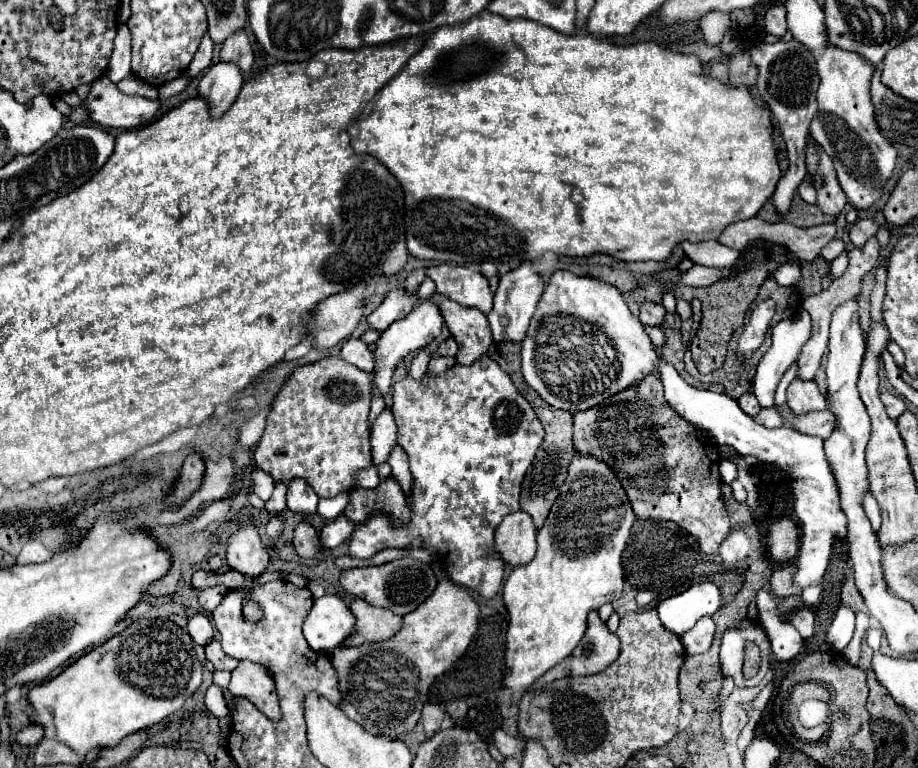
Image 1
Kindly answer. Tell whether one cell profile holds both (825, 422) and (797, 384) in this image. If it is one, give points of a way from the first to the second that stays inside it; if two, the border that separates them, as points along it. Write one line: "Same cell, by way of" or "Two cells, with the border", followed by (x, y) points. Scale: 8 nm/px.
Two cells, with the border (791, 412), (793, 412), (793, 414), (808, 414), (808, 411), (824, 410), (827, 408)

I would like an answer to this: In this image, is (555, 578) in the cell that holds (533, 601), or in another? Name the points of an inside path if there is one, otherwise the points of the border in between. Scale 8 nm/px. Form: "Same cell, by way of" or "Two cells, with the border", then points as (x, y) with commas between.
Same cell, by way of (546, 591)

